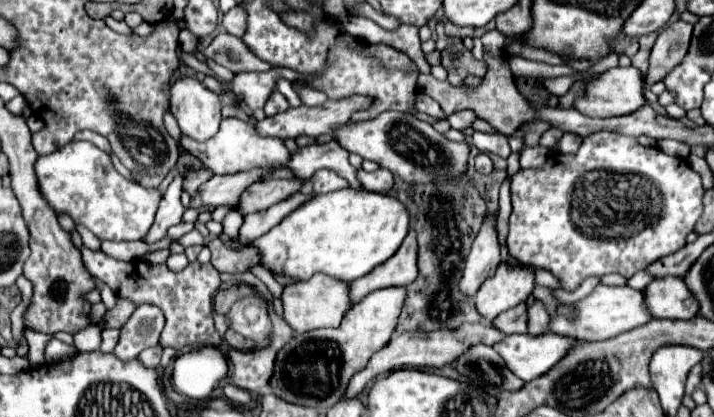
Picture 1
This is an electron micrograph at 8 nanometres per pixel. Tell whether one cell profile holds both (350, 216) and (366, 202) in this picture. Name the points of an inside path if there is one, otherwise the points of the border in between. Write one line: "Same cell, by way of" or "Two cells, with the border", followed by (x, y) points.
Same cell, by way of (358, 207)

